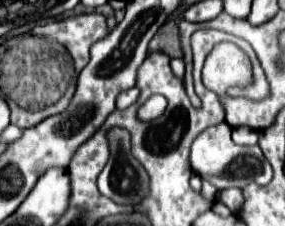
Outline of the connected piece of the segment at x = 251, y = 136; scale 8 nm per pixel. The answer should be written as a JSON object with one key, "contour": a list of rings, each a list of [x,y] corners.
{"contour":[[[241,127],[241,129],[233,129],[233,141],[239,145],[257,145],[257,133],[253,129]]]}

